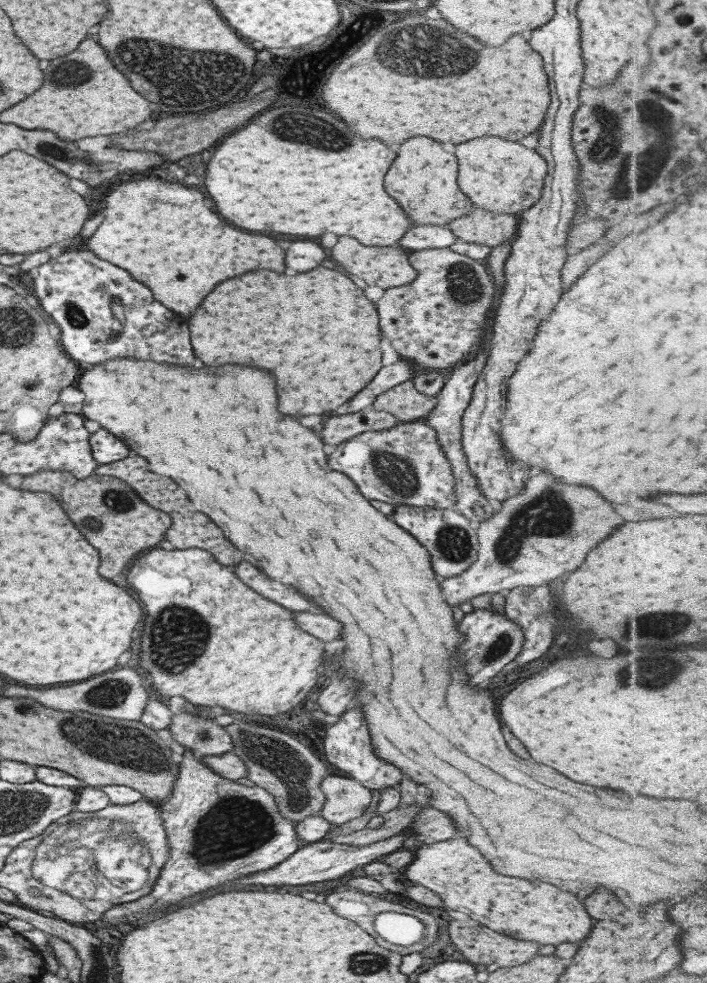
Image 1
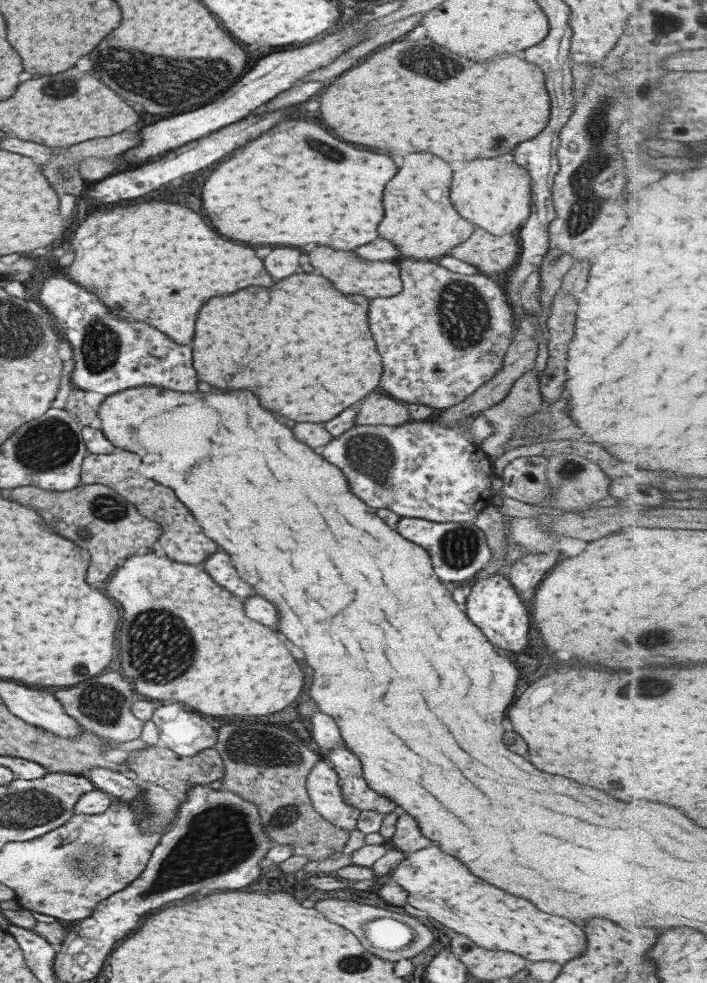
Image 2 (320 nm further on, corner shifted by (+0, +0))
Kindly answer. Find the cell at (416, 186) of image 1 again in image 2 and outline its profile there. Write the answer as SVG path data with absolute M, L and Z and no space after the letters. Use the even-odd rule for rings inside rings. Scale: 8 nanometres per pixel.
M407 154L403 158L403 166L397 170L393 180L387 182L383 190L383 220L377 226L377 234L399 248L397 259L430 260L445 256L454 246L465 242L474 231L475 226L457 216L457 211L449 204L449 180L451 168L443 160L431 154Z

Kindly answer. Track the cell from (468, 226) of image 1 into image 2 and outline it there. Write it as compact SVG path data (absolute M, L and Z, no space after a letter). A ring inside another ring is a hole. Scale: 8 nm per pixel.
M479 228L470 237L454 246L448 255L477 267L480 274L493 278L509 271L518 258L519 246L515 233L493 236Z

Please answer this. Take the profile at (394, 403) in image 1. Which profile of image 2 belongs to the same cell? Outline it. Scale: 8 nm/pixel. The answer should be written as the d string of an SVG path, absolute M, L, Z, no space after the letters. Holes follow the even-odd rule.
M369 394L355 414L355 425L397 426L409 421L406 404L386 394Z

